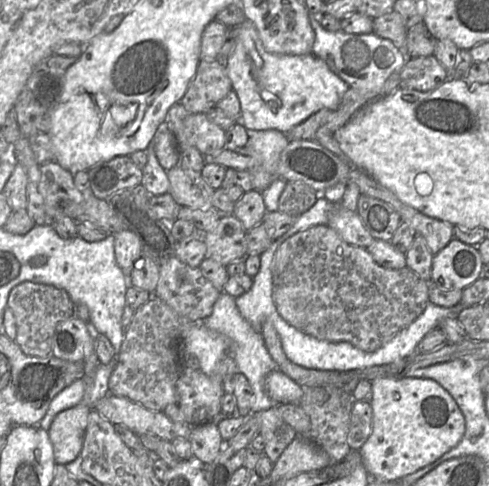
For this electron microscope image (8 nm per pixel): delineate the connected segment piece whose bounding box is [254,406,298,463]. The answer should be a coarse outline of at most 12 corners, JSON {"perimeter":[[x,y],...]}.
{"perimeter":[[277,406],[254,413],[275,463],[298,437]]}

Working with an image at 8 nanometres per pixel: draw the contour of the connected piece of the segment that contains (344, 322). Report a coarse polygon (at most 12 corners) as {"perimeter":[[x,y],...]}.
{"perimeter":[[329,225],[272,263],[290,325],[372,352],[430,303],[409,267],[378,264]]}

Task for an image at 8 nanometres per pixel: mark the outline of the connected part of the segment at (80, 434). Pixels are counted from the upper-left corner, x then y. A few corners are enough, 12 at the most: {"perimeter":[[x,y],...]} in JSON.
{"perimeter":[[90,409],[56,415],[49,429],[57,464],[81,453]]}

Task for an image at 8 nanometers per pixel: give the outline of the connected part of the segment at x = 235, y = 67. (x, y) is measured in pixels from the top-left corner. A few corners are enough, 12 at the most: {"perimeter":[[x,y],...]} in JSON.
{"perimeter":[[247,19],[225,64],[248,131],[286,133],[350,86],[314,54],[267,52]]}

